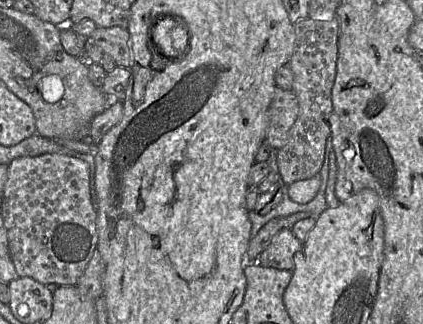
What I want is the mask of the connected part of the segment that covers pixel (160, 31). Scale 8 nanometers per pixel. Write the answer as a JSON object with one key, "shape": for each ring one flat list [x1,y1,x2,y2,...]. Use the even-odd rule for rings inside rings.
{"shape":[[173,17,158,19,151,28,151,38,167,58,180,58,188,49,187,28]]}

